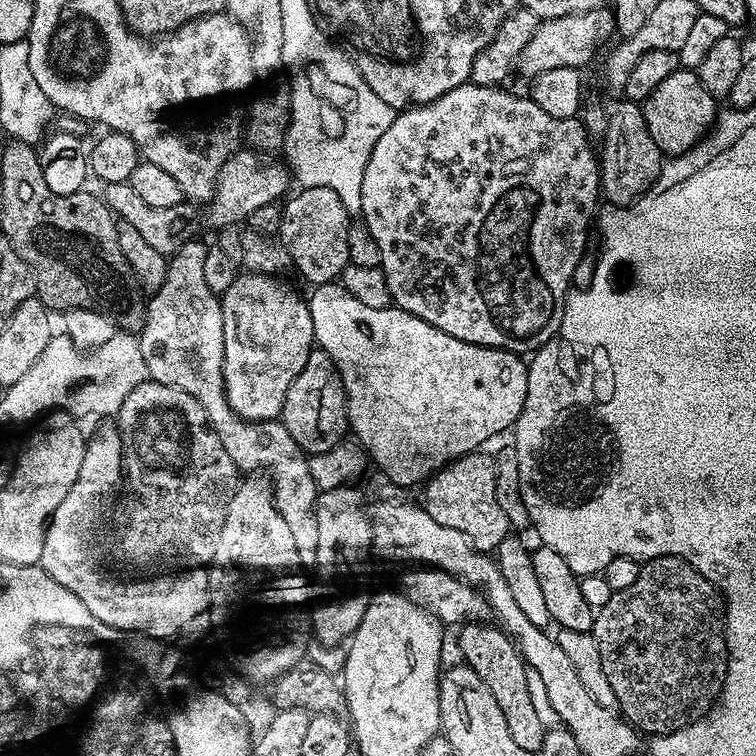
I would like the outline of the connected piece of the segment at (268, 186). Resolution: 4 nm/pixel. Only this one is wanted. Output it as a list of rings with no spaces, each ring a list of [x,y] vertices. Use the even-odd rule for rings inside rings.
[[[237,150],[218,174],[216,189],[212,191],[212,199],[207,201],[205,208],[208,209],[204,212],[204,220],[213,230],[247,221],[248,216],[258,210],[258,206],[275,203],[289,191],[289,169],[281,161],[280,165],[276,160],[263,160],[263,155],[249,151]]]

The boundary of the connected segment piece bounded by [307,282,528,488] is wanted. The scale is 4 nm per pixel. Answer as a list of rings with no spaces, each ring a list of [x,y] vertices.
[[[339,282],[317,284],[311,291],[312,296],[309,295],[307,301],[310,318],[314,322],[316,344],[326,354],[330,354],[330,358],[342,378],[342,386],[346,394],[346,406],[348,407],[348,427],[351,435],[364,449],[367,459],[371,463],[372,460],[376,463],[377,470],[390,483],[397,484],[400,488],[408,488],[411,484],[418,483],[417,485],[419,485],[421,482],[427,481],[437,468],[443,468],[448,461],[455,460],[458,456],[464,456],[468,452],[483,449],[487,440],[494,439],[499,432],[504,432],[507,428],[509,431],[515,425],[518,414],[522,414],[522,406],[526,402],[526,386],[528,385],[528,365],[523,355],[507,352],[501,348],[462,342],[458,338],[430,326],[430,322],[422,322],[422,318],[395,306],[374,310],[371,306],[366,306],[365,303],[360,302],[354,294],[347,292]]]

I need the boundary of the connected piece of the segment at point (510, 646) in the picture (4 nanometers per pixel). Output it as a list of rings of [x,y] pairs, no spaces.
[[[469,622],[459,629],[460,652],[463,663],[490,686],[490,694],[498,702],[502,709],[502,715],[506,718],[506,727],[510,729],[510,735],[522,750],[530,750],[533,754],[539,754],[542,750],[542,738],[546,731],[546,725],[542,718],[538,718],[538,709],[534,706],[534,698],[530,698],[530,686],[528,685],[528,673],[530,671],[524,663],[524,657],[520,655],[515,639],[509,636],[503,627],[490,624],[491,622]]]

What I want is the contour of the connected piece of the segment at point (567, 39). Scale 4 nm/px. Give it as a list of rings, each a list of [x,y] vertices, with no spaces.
[[[611,7],[594,8],[579,16],[563,16],[553,20],[540,20],[530,42],[520,51],[518,69],[525,78],[542,74],[542,70],[554,70],[554,66],[570,66],[583,69],[600,44],[607,42],[616,32],[616,18]]]

